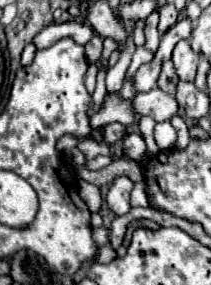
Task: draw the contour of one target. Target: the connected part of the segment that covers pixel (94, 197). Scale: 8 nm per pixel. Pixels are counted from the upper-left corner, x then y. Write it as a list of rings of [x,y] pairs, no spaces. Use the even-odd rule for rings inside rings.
[[[78,180],[78,190],[82,200],[88,204],[88,210],[98,212],[99,203],[102,203],[100,190],[94,184],[88,184],[84,180]]]

